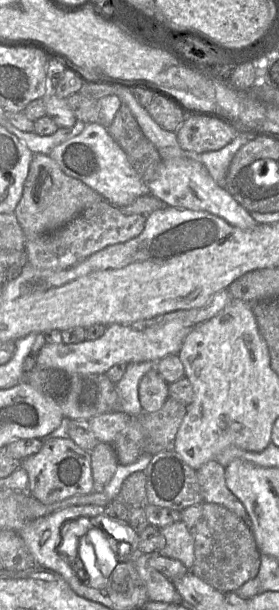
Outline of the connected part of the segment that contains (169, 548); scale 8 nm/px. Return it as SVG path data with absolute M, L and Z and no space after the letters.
M183 521L159 529L160 543L157 553L181 561L187 569L194 564L194 538Z

